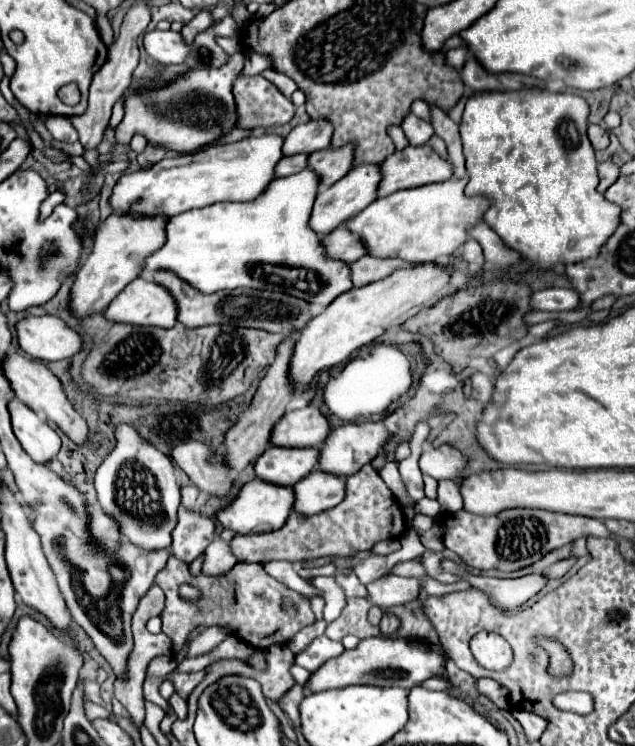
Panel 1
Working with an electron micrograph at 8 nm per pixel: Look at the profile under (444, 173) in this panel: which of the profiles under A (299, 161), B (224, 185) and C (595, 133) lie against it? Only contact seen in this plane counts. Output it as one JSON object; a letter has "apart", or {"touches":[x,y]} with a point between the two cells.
{"A":"apart","B":"apart","C":"apart"}

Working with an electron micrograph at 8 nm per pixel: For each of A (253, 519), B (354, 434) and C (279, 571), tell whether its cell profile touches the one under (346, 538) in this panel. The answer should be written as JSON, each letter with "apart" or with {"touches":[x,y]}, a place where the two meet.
{"A":{"touches":[266,532]},"B":{"touches":[358,470]},"C":{"touches":[280,559]}}

